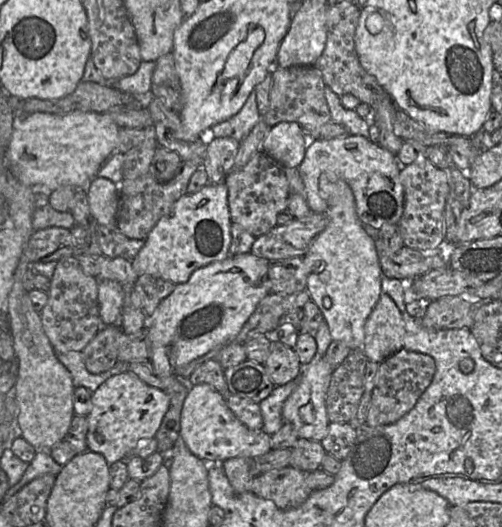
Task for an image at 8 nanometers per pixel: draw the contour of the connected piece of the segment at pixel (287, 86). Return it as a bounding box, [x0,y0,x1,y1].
[262,64,332,140]

